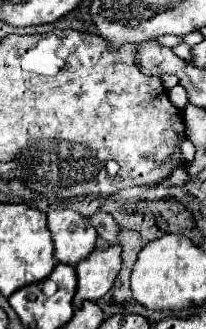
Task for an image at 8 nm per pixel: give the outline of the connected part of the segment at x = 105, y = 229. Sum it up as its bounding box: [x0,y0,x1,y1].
[89,211,119,245]

